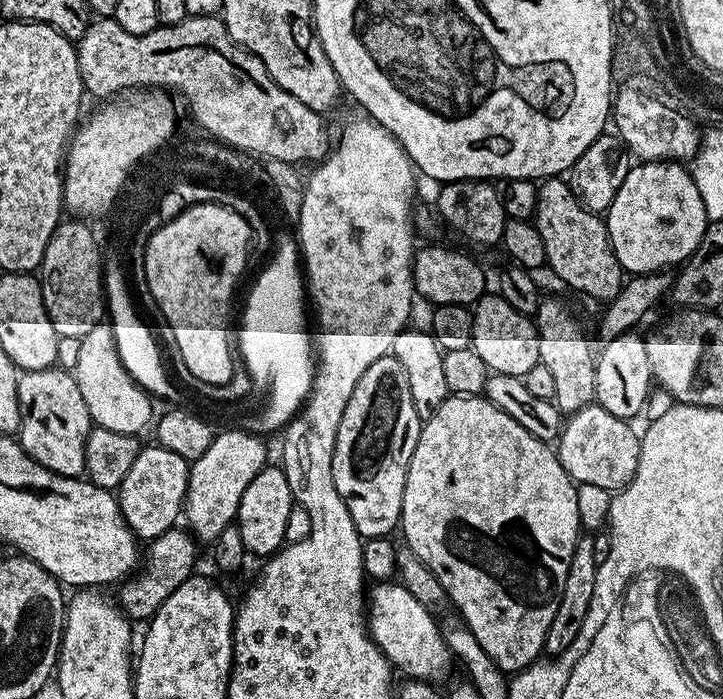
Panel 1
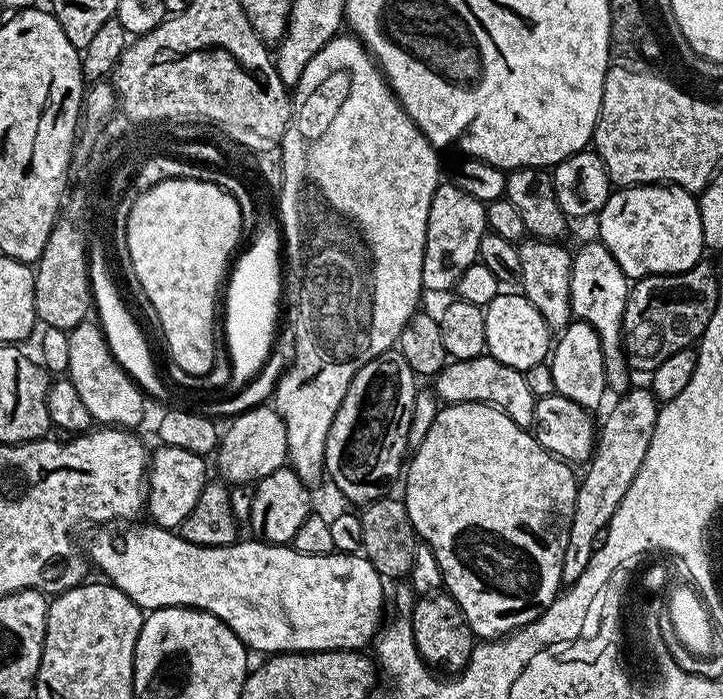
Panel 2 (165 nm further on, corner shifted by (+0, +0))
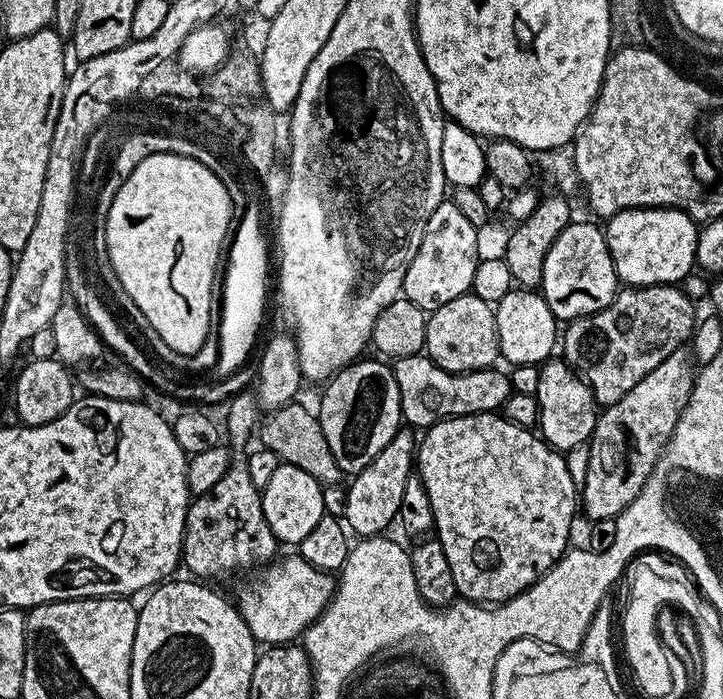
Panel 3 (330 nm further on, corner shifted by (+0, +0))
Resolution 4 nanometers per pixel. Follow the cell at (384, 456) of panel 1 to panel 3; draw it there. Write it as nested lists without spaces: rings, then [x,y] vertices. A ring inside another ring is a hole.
[[[380,358],[368,359],[349,364],[327,381],[325,388],[328,389],[318,407],[322,434],[326,434],[330,454],[334,454],[334,462],[338,462],[344,474],[355,474],[370,466],[382,446],[386,446],[402,427],[400,387],[392,373],[392,364]]]

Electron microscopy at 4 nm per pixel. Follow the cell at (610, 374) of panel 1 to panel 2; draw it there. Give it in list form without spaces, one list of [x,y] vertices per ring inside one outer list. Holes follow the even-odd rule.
[[[602,243],[584,244],[575,249],[570,278],[570,302],[575,319],[584,320],[596,331],[598,346],[604,355],[604,373],[609,389],[616,394],[629,391],[630,365],[624,350],[624,311],[630,291],[630,277],[618,266],[610,250]]]

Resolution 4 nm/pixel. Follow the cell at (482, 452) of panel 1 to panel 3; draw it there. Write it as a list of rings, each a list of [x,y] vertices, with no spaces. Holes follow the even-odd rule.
[[[479,412],[469,416],[452,416],[449,420],[440,420],[432,425],[423,433],[418,444],[418,475],[426,486],[426,494],[430,494],[430,506],[434,510],[435,539],[439,540],[442,550],[446,550],[457,593],[465,600],[485,606],[506,603],[510,598],[522,594],[534,582],[538,582],[538,578],[542,578],[542,574],[551,570],[569,547],[568,535],[572,532],[572,519],[575,518],[576,512],[578,516],[578,487],[570,476],[565,457],[544,443],[535,431],[529,430],[525,425],[514,423],[503,414]]]

